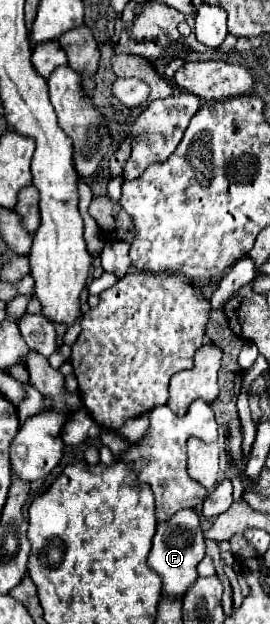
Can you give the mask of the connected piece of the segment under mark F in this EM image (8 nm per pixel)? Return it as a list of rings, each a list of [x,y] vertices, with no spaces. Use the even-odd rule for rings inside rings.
[[[181,509],[177,511],[169,521],[157,523],[157,533],[153,537],[153,547],[149,553],[147,565],[161,577],[163,581],[163,593],[161,597],[177,599],[181,601],[189,587],[195,583],[197,565],[205,557],[205,539],[199,525],[199,515],[195,509]]]

